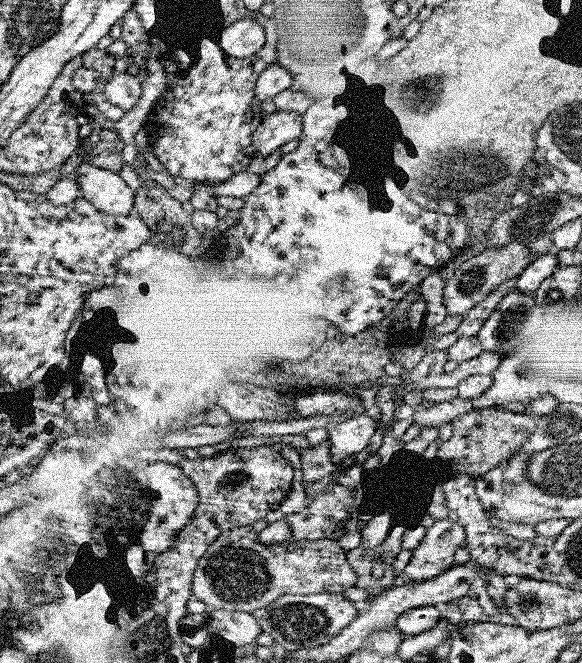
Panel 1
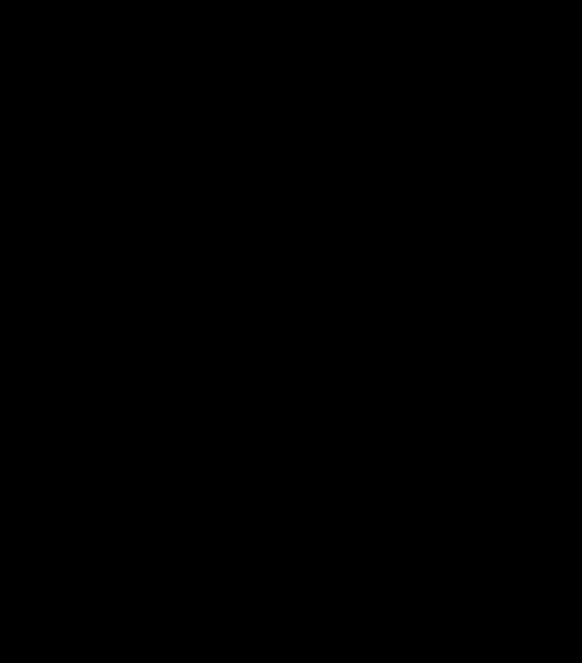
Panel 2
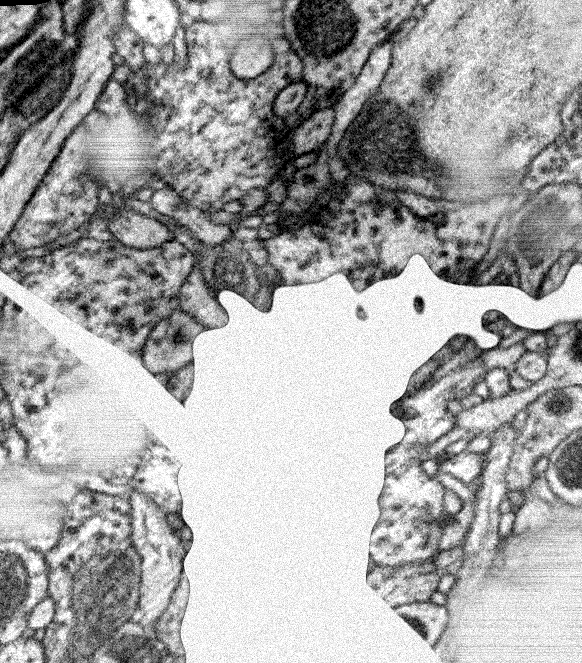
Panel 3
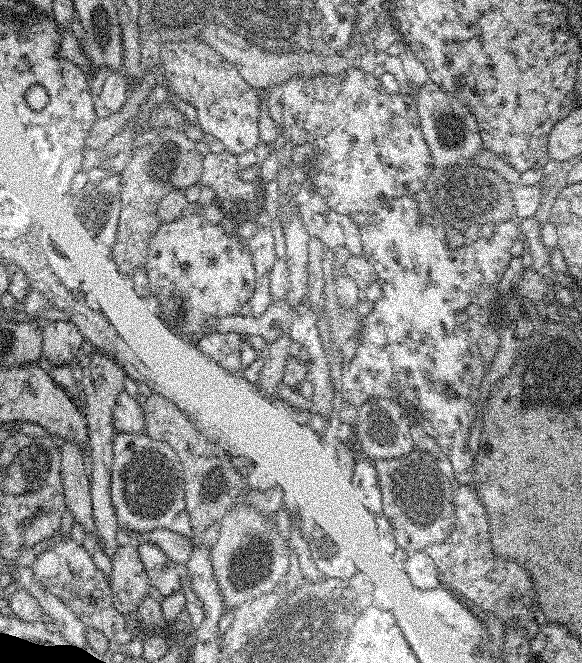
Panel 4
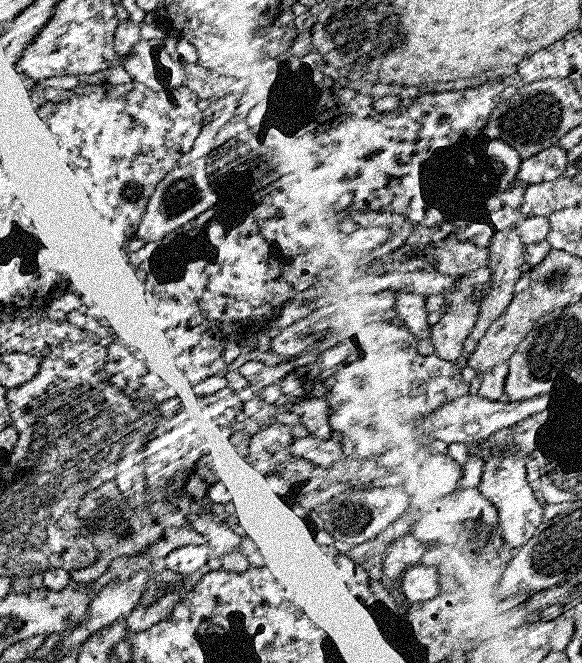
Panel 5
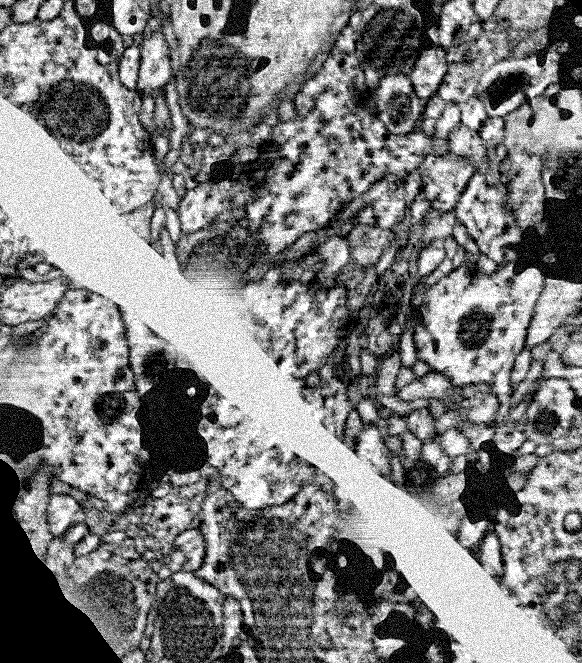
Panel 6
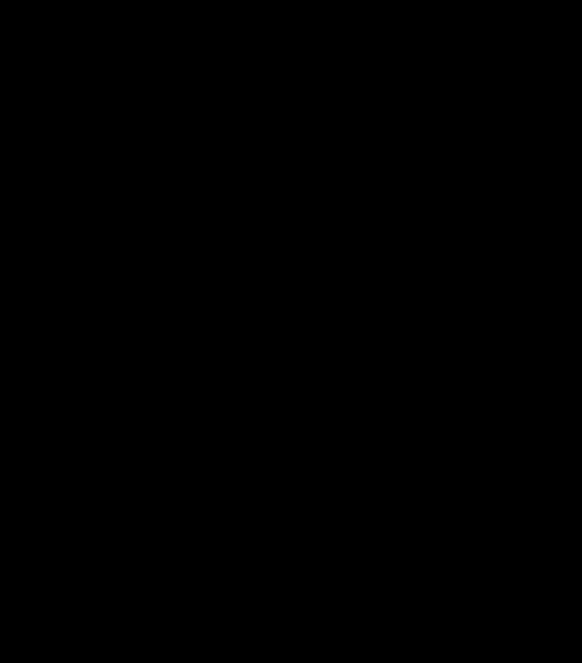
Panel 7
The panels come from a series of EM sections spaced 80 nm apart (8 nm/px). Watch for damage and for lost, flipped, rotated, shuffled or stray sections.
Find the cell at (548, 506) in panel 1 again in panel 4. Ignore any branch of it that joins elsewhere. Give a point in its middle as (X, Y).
(147, 490)

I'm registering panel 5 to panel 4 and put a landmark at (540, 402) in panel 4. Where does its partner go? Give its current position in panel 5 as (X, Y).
(409, 29)

